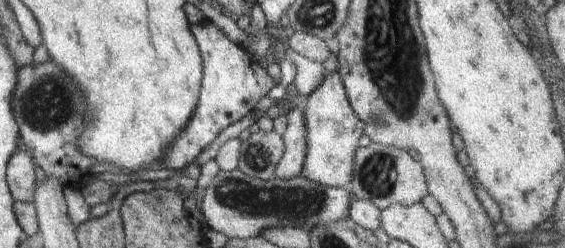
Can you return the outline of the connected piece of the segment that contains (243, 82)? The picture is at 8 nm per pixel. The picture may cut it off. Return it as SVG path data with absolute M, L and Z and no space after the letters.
M213 22L190 23L190 30L202 57L200 94L184 130L166 147L164 157L160 157L158 166L161 169L178 171L191 165L222 129L249 115L259 100L277 85L247 49L235 45Z

